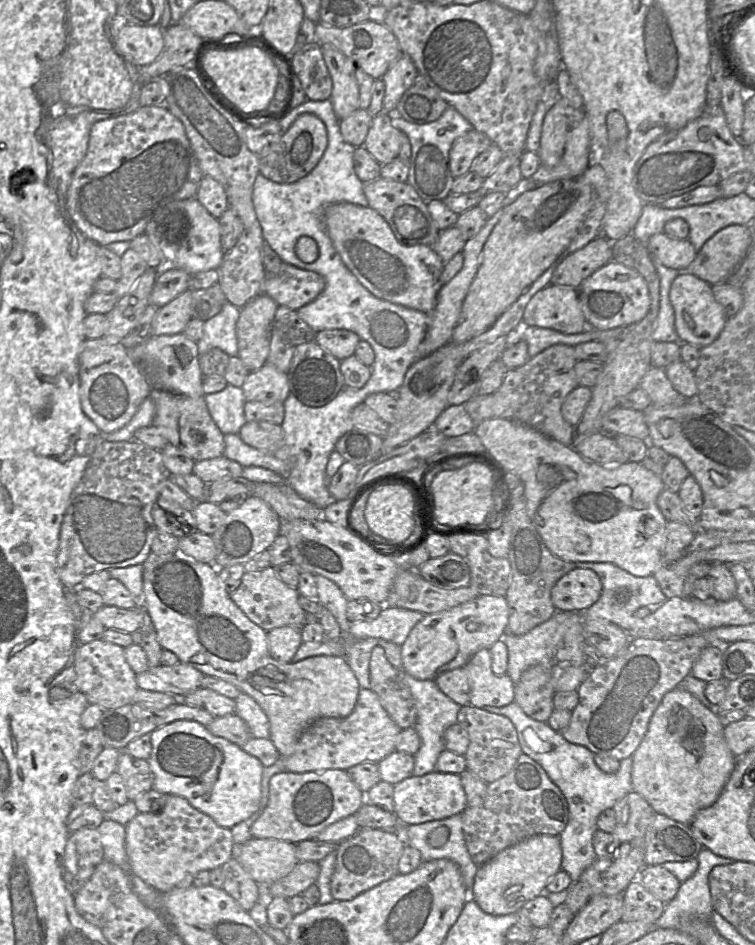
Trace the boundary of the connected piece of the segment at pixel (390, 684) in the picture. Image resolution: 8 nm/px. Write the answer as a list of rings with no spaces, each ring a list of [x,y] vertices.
[[[375,647],[372,650],[370,659],[370,689],[378,695],[382,707],[400,729],[414,727],[417,711],[411,691],[400,678],[399,671],[388,662],[381,647]]]

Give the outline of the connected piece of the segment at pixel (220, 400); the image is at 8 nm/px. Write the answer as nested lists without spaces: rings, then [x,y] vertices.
[[[227,384],[217,393],[203,396],[212,420],[223,434],[238,434],[247,422],[244,414],[246,399],[241,387]]]

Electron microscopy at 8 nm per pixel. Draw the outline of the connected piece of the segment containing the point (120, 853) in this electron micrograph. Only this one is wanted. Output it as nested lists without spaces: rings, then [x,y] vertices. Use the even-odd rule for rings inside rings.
[[[104,820],[99,826],[104,860],[112,862],[130,873],[130,864],[126,853],[126,826],[113,820]]]

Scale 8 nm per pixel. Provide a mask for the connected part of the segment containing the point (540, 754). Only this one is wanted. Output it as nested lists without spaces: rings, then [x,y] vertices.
[[[515,701],[503,707],[485,706],[482,709],[511,720],[517,731],[522,753],[536,761],[565,796],[568,803],[568,822],[558,836],[562,849],[561,870],[570,876],[573,883],[578,882],[581,874],[597,859],[593,837],[598,830],[599,815],[608,808],[613,809],[618,800],[633,791],[632,757],[621,760],[616,773],[607,774],[595,764],[594,753],[588,748],[568,742],[547,722],[530,718]]]

